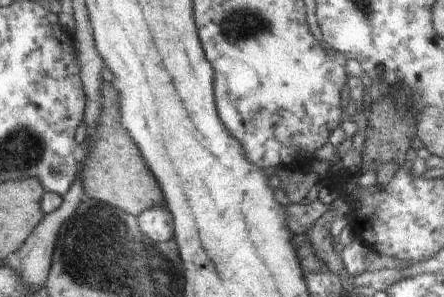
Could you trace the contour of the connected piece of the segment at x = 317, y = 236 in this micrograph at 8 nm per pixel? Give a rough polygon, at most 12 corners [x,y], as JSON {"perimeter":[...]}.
{"perimeter":[[334,209],[305,231],[314,253],[338,275],[344,264],[330,234]]}

